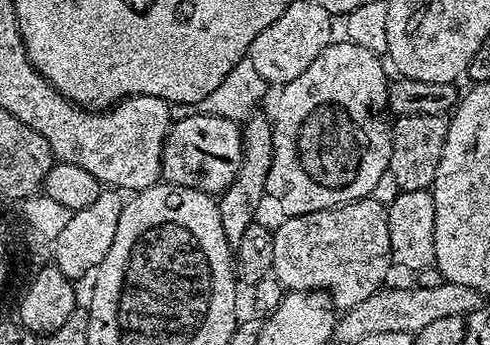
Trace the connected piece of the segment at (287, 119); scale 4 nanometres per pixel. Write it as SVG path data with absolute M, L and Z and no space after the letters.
M343 38L341 42L332 42L327 45L317 58L313 58L313 63L303 71L298 78L293 78L293 82L282 85L278 89L279 101L275 104L275 116L271 120L271 133L273 134L273 162L269 166L269 178L265 189L266 195L271 196L279 203L279 208L283 211L284 217L300 216L301 214L313 214L317 210L335 208L339 204L348 204L354 200L366 200L372 195L376 183L381 174L391 166L391 124L387 113L387 86L389 76L383 73L383 64L378 55L370 52L363 46L355 45L350 40Z

